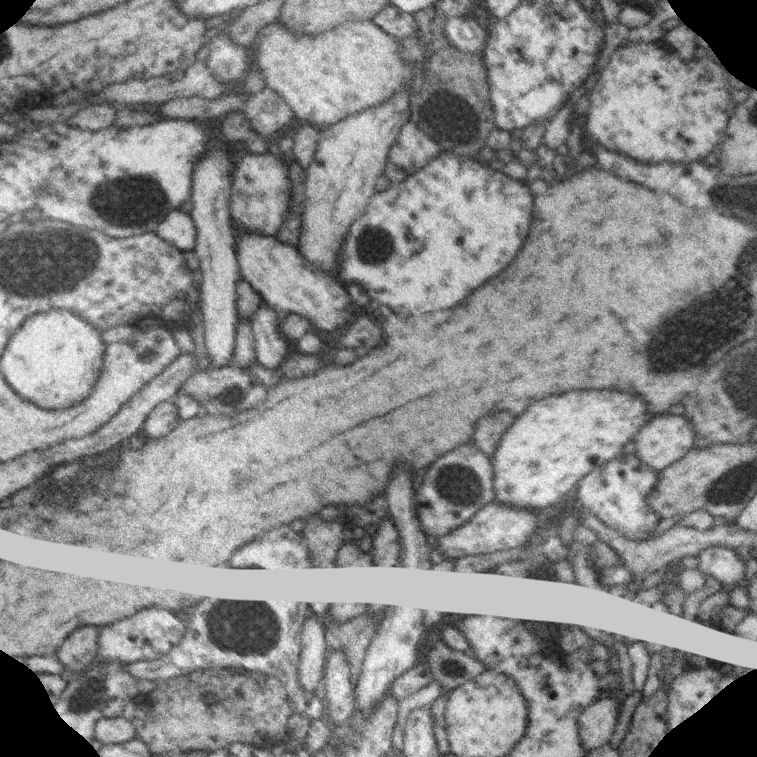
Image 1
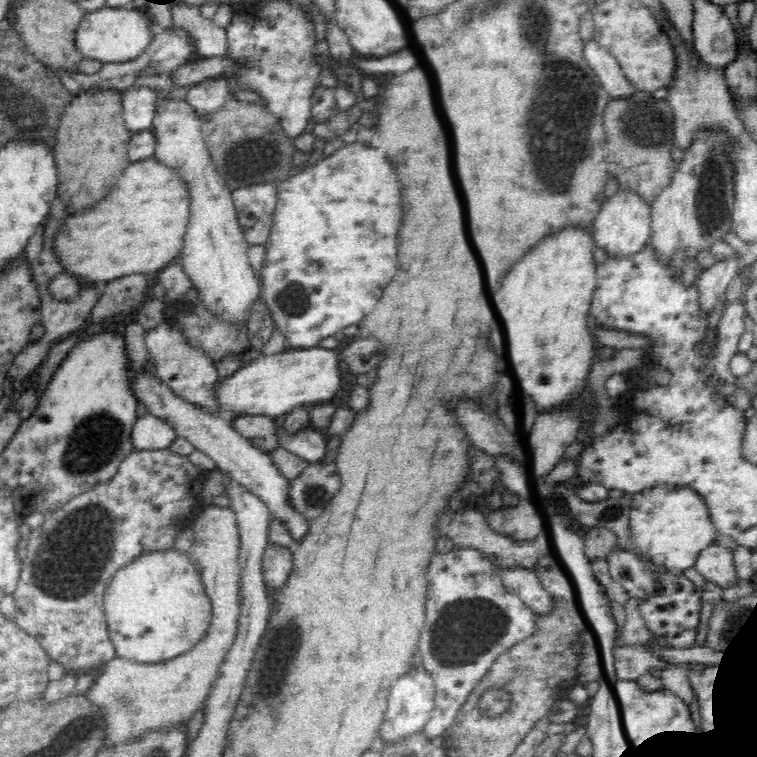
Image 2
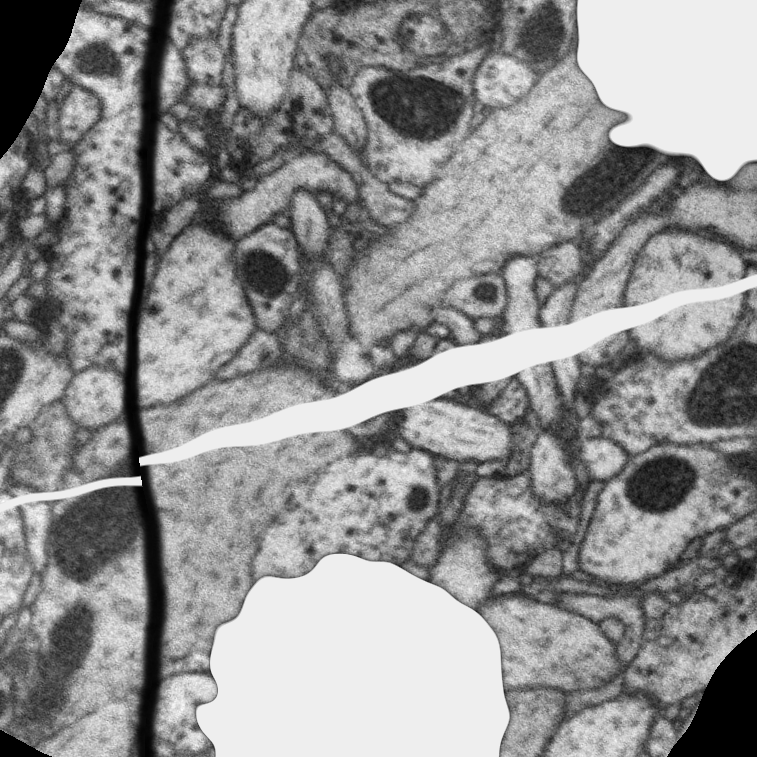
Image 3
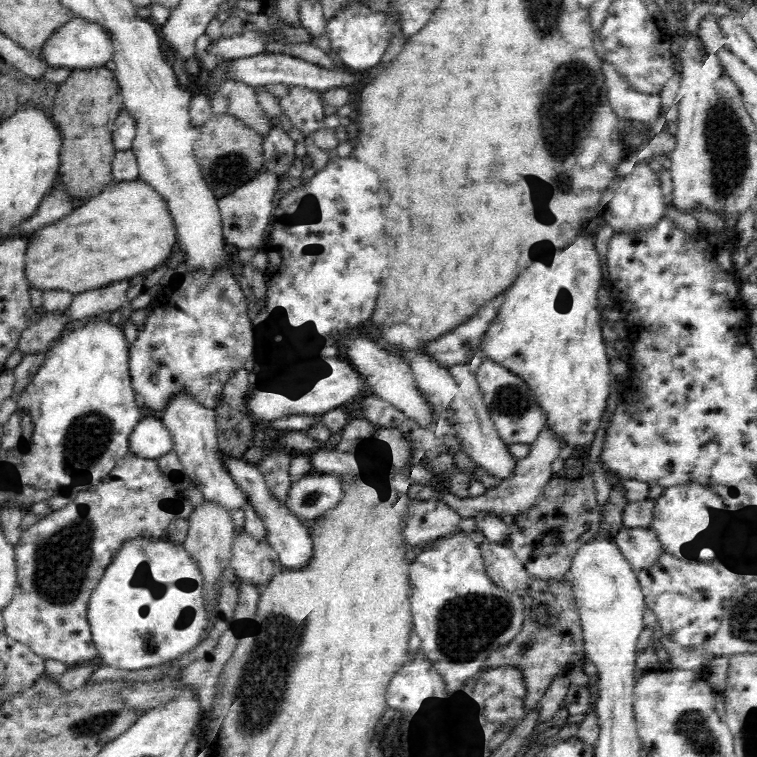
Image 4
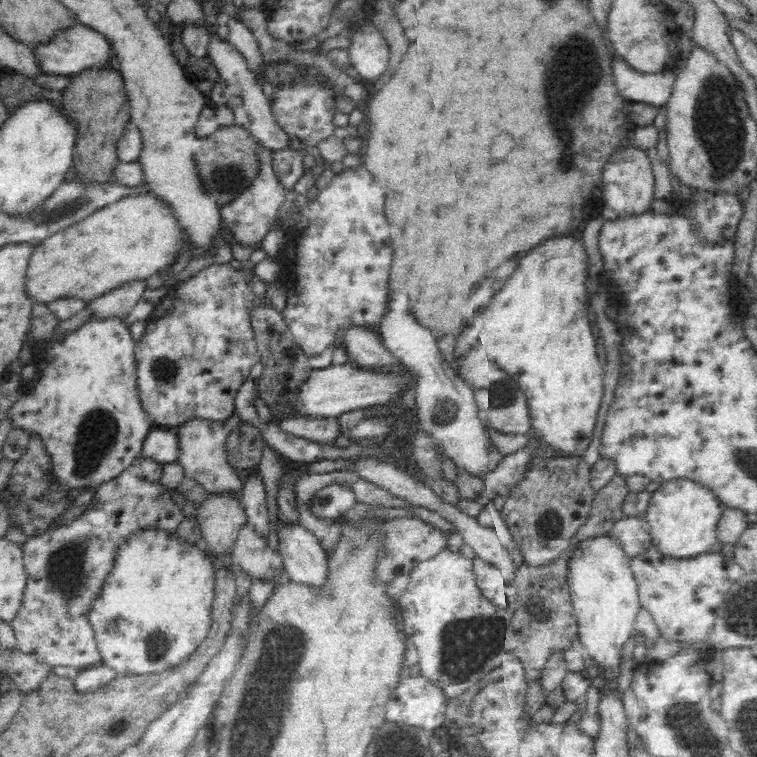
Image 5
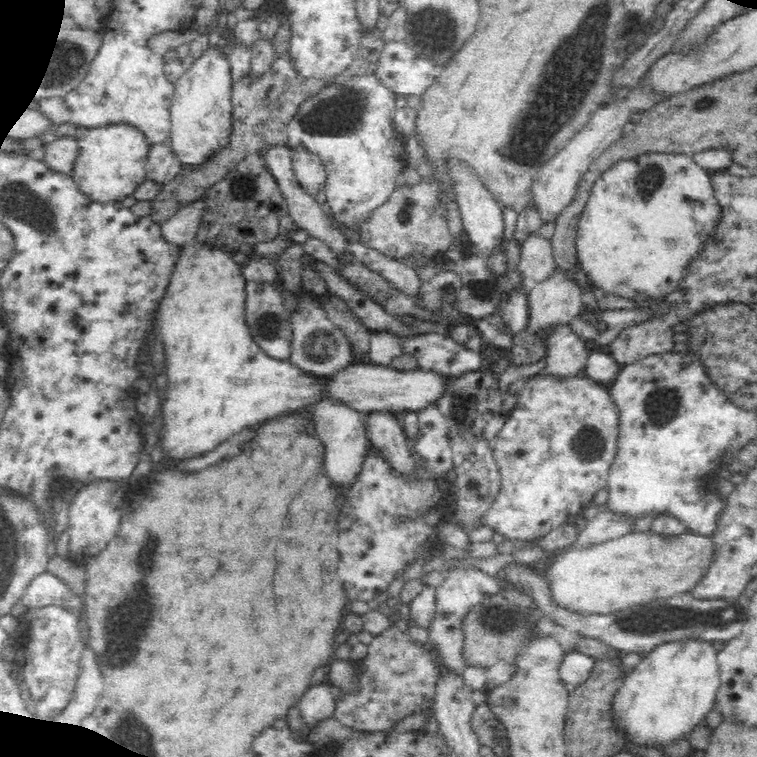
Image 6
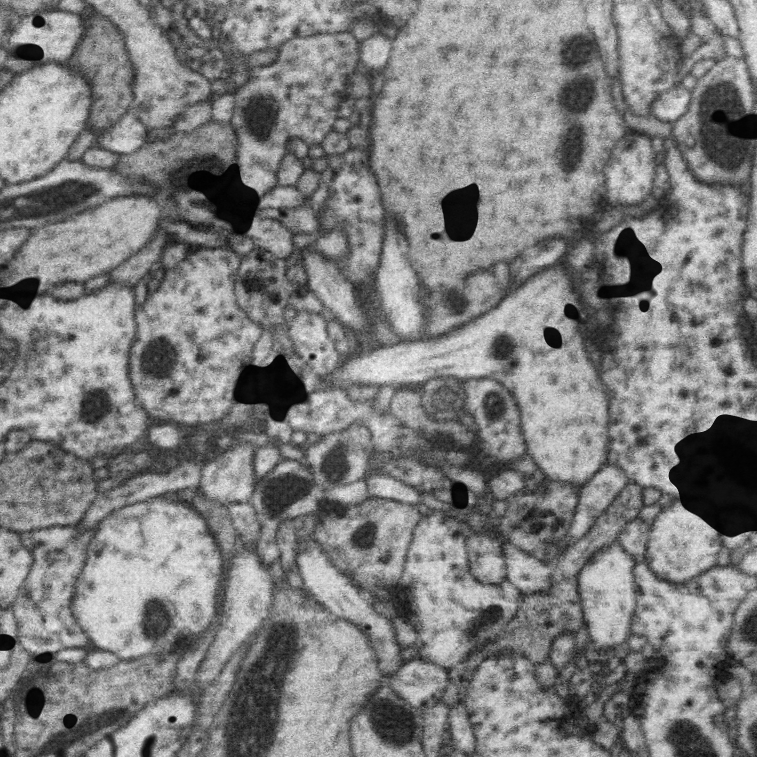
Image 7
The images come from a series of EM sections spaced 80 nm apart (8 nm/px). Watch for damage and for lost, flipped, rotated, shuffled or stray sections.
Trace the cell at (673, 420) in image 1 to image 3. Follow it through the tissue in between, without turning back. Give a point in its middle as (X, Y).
(96, 394)

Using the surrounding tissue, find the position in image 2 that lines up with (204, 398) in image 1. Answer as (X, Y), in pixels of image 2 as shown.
(290, 524)

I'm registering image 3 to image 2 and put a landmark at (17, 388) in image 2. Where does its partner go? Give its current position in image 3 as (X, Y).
(704, 569)

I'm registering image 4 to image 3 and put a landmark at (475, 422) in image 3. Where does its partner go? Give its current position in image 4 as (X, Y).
(274, 409)

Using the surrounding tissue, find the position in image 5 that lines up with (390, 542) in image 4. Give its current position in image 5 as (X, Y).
(387, 563)

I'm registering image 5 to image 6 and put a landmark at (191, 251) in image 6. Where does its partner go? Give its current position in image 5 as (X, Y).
(586, 451)

